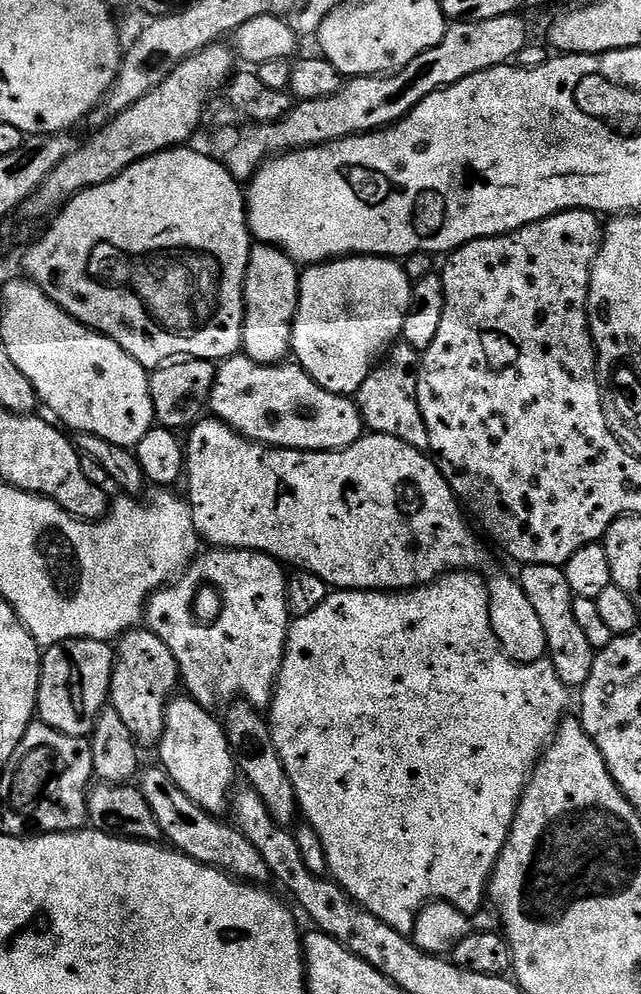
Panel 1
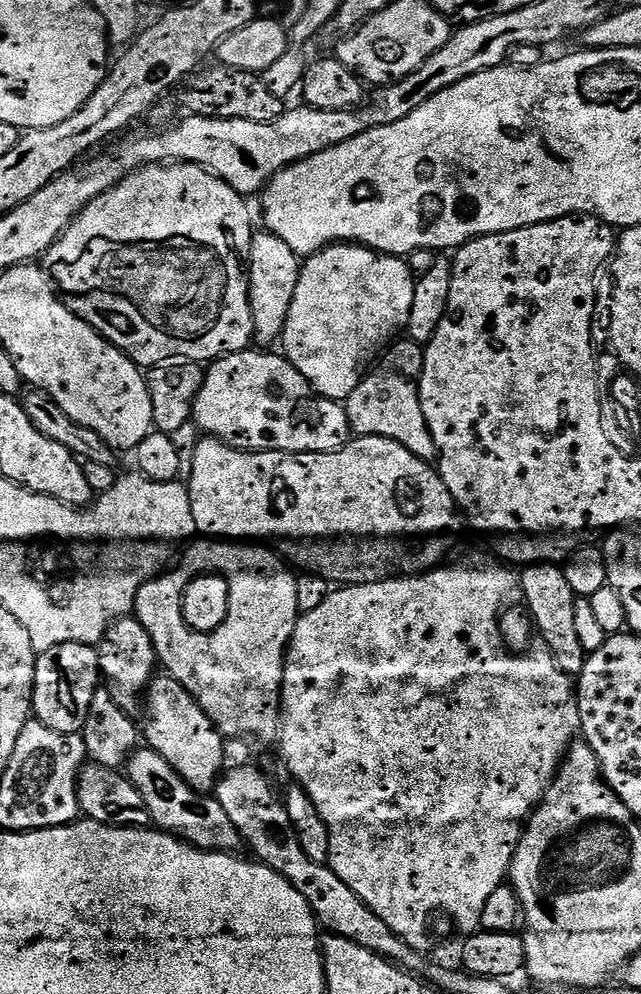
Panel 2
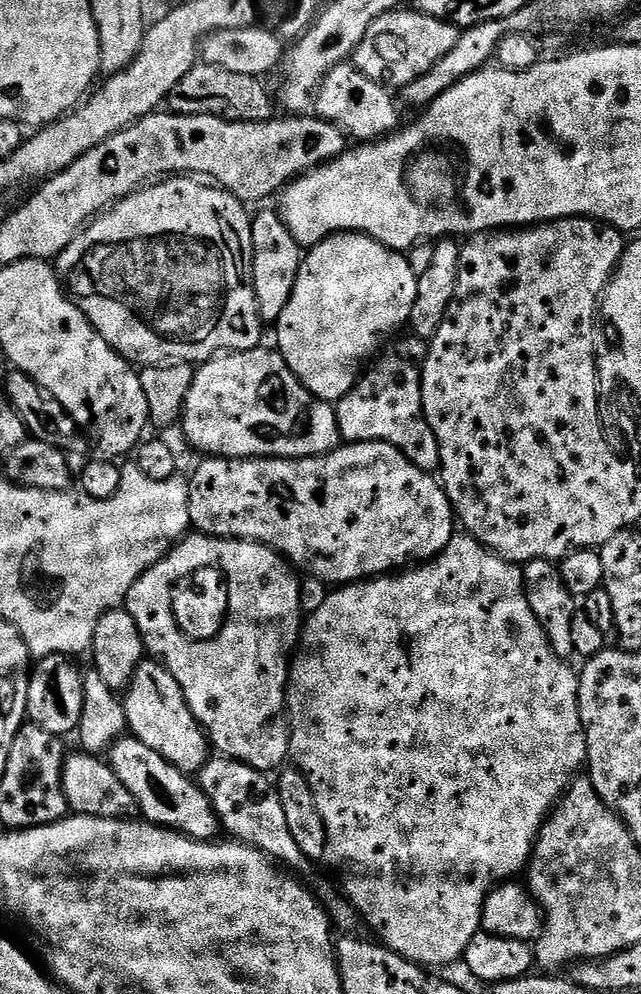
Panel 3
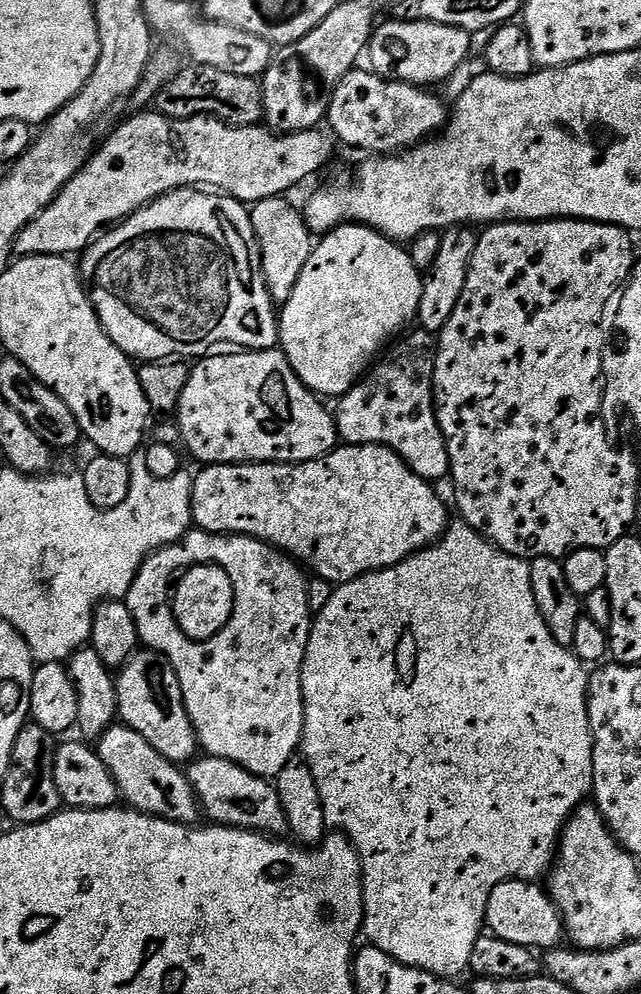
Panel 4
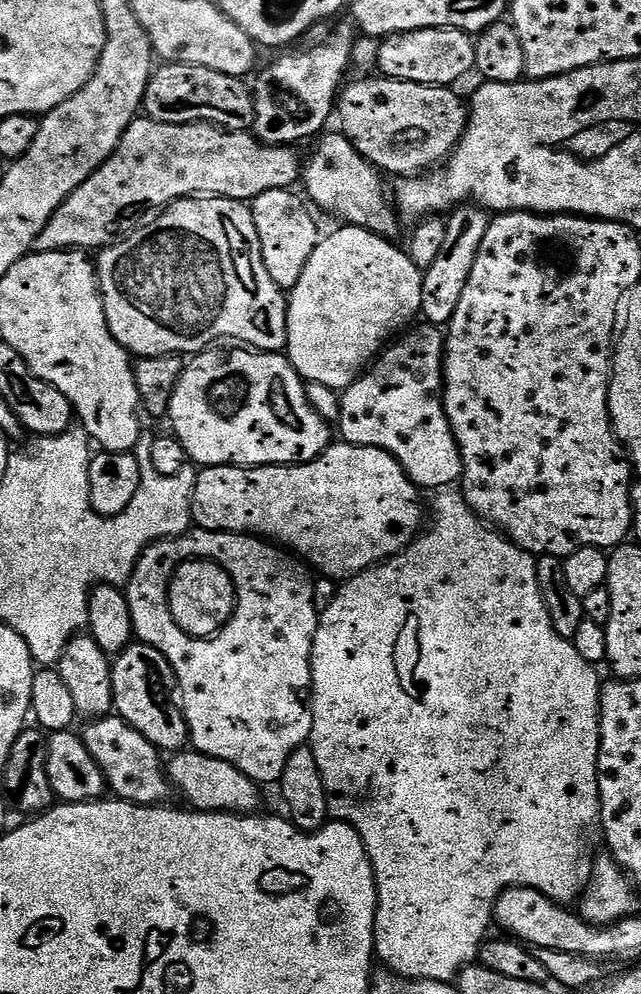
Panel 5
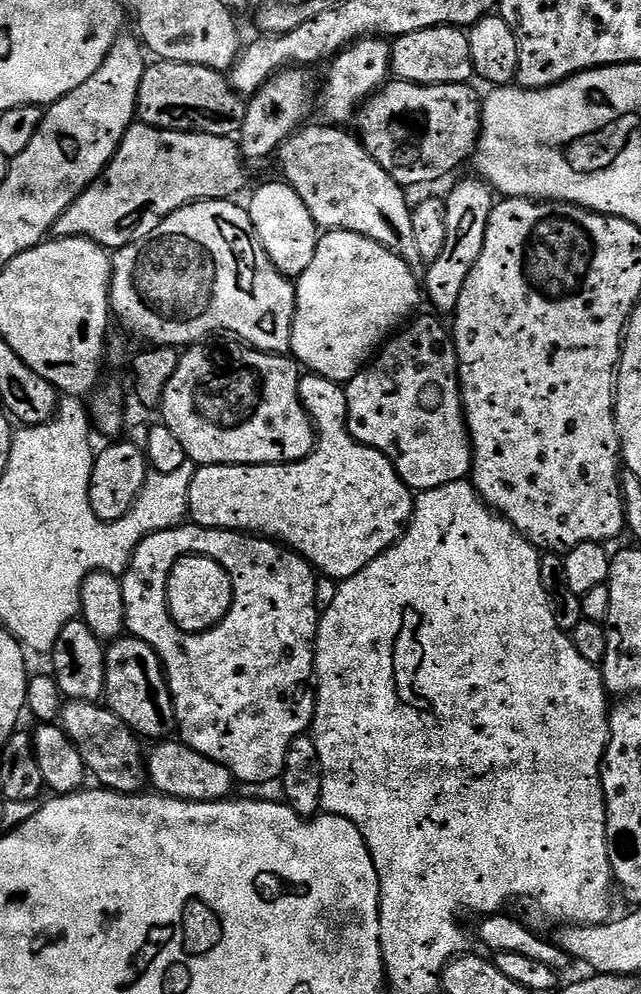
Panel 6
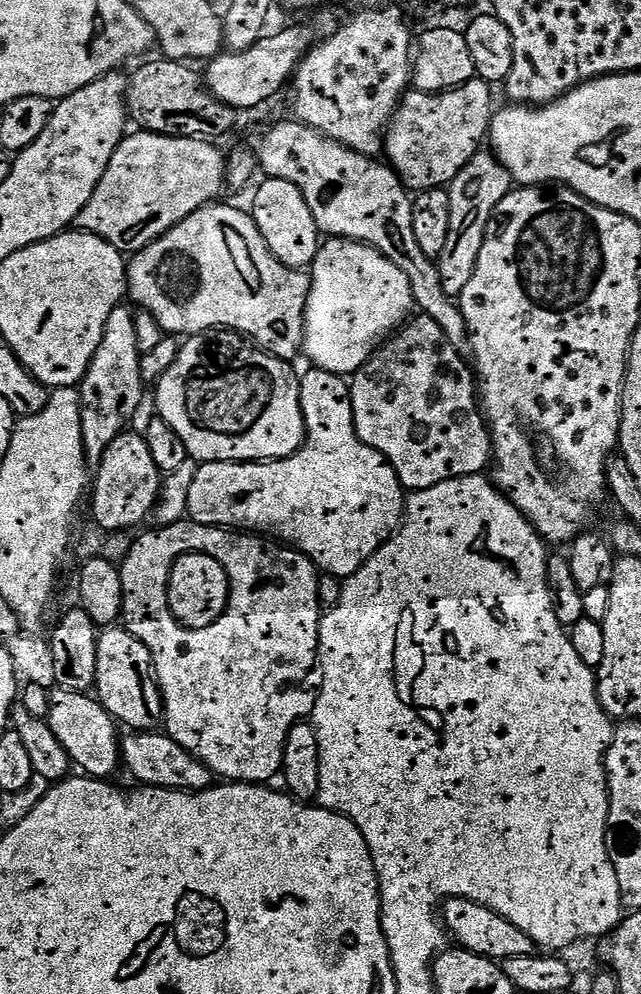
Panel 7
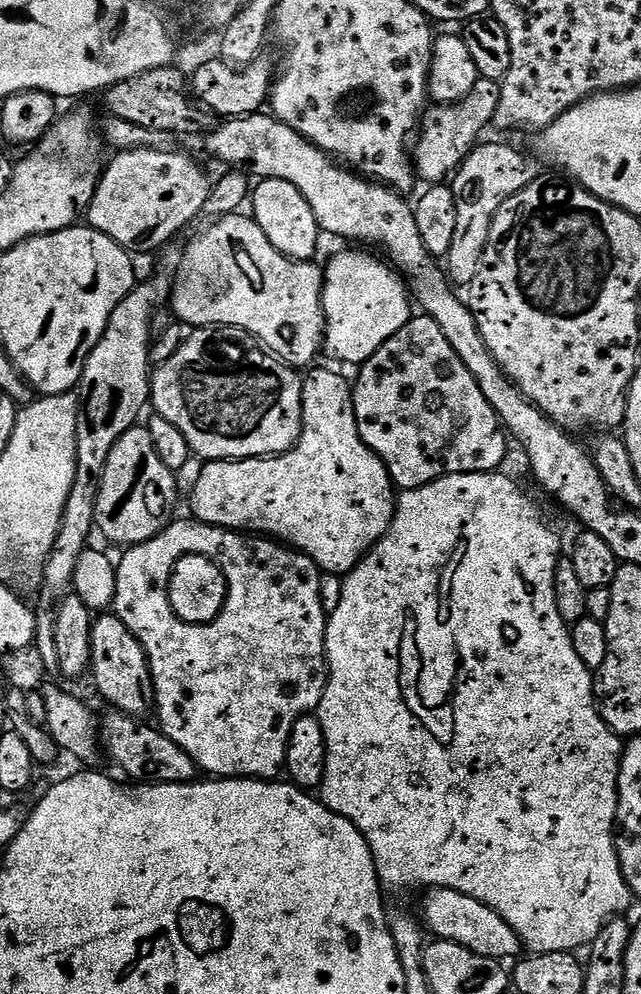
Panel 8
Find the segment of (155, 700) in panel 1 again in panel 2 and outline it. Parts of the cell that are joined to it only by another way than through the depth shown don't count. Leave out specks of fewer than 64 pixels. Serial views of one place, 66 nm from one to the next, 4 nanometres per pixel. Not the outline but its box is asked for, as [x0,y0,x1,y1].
[98,618,158,714]

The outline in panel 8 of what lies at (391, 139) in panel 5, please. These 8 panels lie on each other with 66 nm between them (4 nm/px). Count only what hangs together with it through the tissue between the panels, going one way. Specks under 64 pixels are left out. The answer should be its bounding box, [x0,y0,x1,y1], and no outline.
[412,77,501,184]

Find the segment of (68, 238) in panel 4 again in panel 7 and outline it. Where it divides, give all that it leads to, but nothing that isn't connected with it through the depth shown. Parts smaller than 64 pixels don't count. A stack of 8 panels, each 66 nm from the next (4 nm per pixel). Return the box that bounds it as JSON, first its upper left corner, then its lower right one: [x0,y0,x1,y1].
[76,130,226,254]

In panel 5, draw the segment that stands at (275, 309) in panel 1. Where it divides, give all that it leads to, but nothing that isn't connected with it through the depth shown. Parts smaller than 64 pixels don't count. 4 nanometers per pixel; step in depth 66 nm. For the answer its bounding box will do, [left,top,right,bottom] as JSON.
[250,188,318,290]

